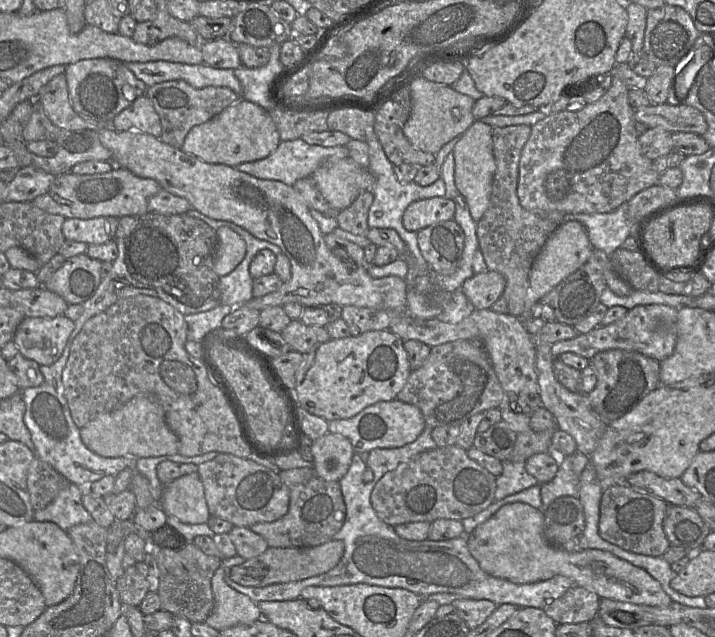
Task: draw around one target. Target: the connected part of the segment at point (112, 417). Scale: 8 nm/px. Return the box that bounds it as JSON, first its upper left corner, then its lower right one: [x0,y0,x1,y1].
[80,395,179,457]

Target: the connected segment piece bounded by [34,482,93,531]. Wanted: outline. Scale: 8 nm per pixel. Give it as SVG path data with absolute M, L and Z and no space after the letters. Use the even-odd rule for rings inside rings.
M67 482L49 505L34 511L34 520L53 522L64 531L92 521L92 516L82 504L82 494L82 487Z

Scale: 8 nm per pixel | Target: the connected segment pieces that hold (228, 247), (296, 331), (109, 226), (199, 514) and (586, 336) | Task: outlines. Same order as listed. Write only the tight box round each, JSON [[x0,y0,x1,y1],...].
[[214,227,246,277],[281,319,331,354],[62,217,119,245],[159,472,211,524],[551,304,677,361]]

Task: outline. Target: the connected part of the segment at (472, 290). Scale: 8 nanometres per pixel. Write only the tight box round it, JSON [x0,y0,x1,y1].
[461,270,506,309]

